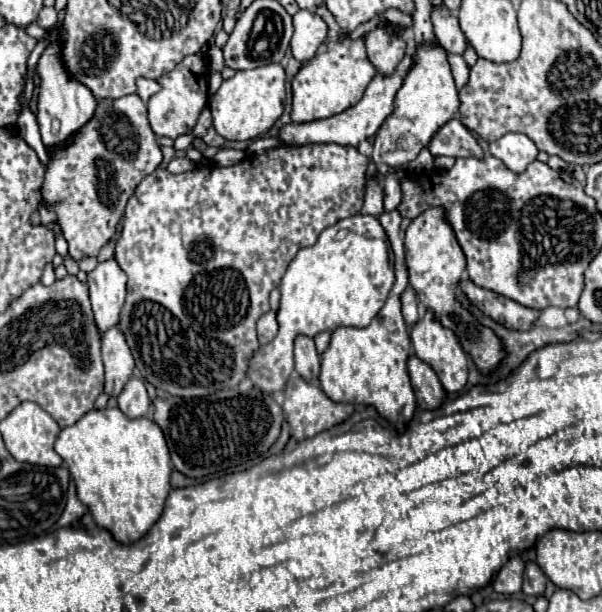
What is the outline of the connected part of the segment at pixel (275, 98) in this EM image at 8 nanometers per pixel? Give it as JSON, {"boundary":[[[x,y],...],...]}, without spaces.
{"boundary":[[[271,63],[265,67],[251,69],[251,71],[237,71],[231,79],[223,81],[221,87],[217,89],[217,93],[209,99],[209,109],[213,115],[213,127],[221,137],[225,137],[229,141],[255,139],[255,137],[267,133],[275,125],[275,121],[281,117],[283,99],[285,99],[285,69],[279,63]]]}

